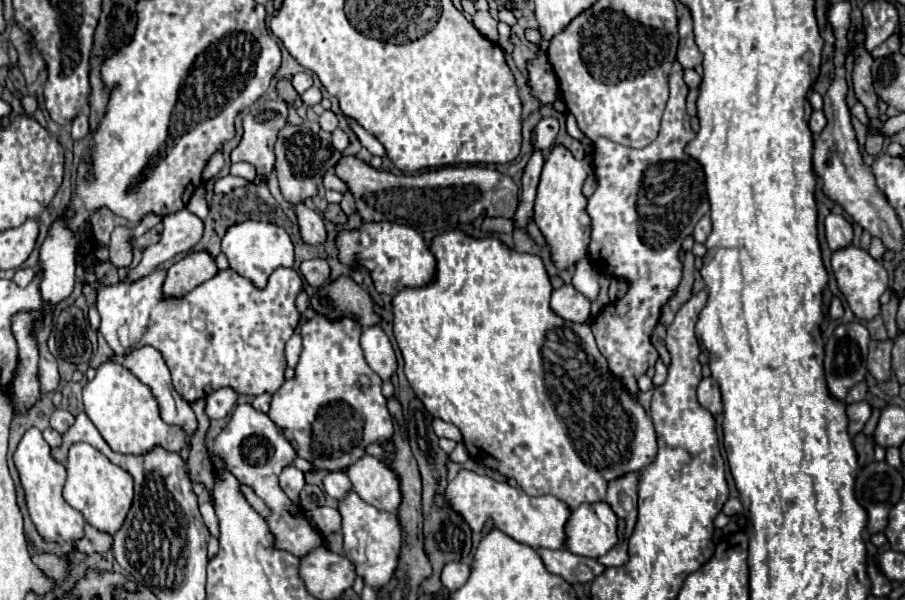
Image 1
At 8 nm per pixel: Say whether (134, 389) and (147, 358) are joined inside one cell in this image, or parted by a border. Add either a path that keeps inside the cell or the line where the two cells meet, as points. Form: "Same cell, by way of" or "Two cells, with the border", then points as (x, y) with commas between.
Two cells, with the border (111, 360), (128, 368), (134, 376), (137, 376), (148, 386), (156, 402), (158, 402), (162, 420), (166, 424), (181, 428), (186, 433), (188, 440)

